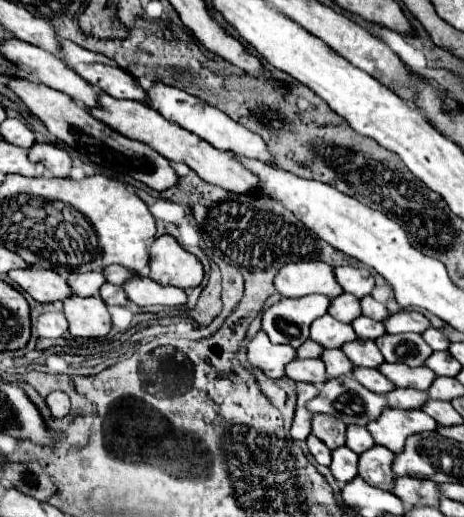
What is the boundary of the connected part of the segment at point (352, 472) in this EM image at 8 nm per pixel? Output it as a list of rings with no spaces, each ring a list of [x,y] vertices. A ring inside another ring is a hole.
[[[347,446],[343,448],[337,448],[333,452],[333,462],[331,462],[331,472],[335,476],[335,480],[343,486],[343,484],[349,484],[353,478],[359,476],[359,470],[357,470],[357,462],[359,462],[359,454],[351,452]]]

